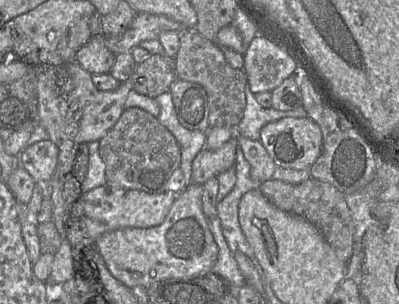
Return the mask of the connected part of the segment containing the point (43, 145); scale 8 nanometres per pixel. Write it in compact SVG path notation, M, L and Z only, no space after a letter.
M50 140L26 146L19 154L22 166L38 184L46 185L51 180L58 162L58 148Z

